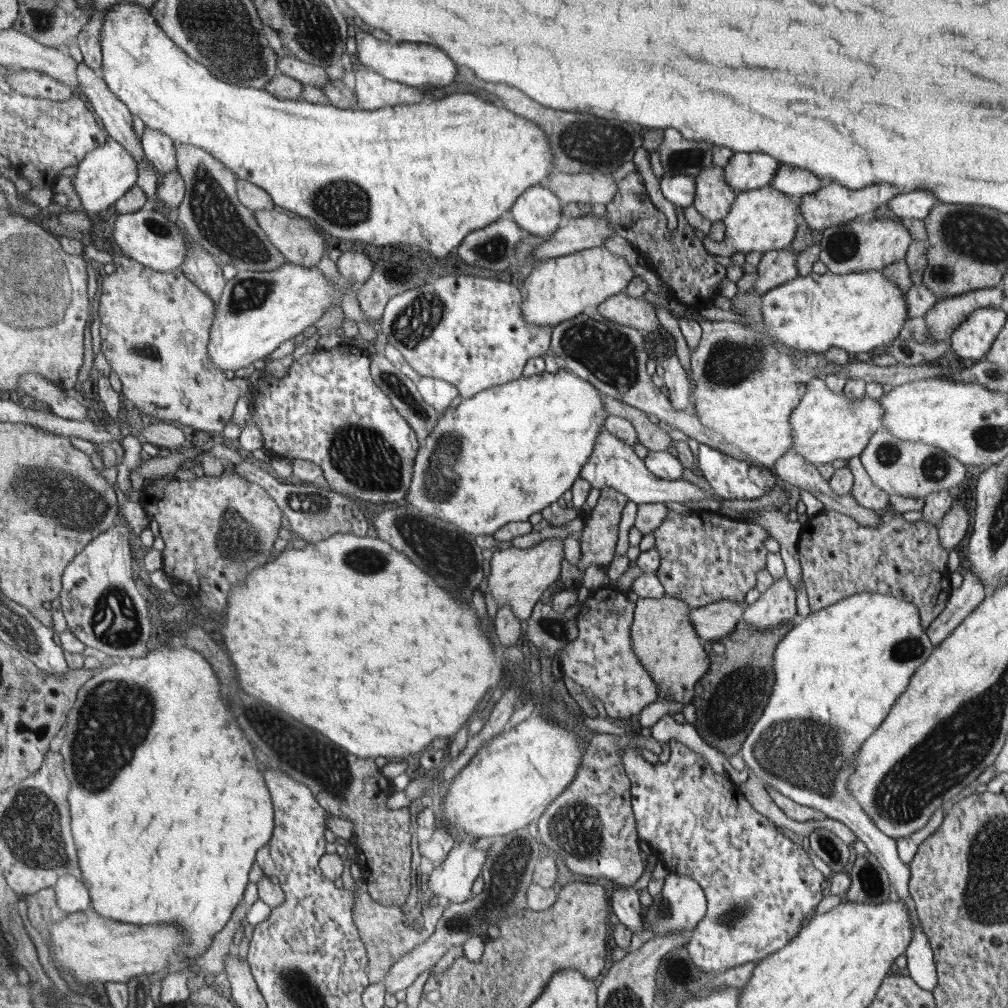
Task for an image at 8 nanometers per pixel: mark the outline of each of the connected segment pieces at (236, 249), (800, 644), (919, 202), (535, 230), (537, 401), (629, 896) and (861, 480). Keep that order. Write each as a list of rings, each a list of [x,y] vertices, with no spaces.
[[[174,142],[176,148],[176,164],[178,172],[185,184],[184,199],[178,205],[178,220],[188,227],[193,239],[205,248],[205,252],[220,265],[232,265],[238,271],[272,272],[284,265],[287,261],[278,248],[268,240],[268,236],[256,222],[254,211],[240,202],[236,185],[238,176],[228,166],[216,160],[209,152],[202,148]]]
[[[864,592],[810,611],[808,616],[798,619],[789,634],[778,643],[774,654],[774,687],[766,703],[765,714],[760,715],[739,756],[766,789],[772,786],[794,802],[819,810],[828,818],[840,820],[878,858],[888,872],[891,888],[896,890],[900,902],[906,904],[906,910],[913,917],[911,940],[904,952],[908,957],[908,974],[920,988],[932,991],[937,985],[937,973],[929,939],[916,918],[915,902],[909,891],[910,869],[900,860],[897,839],[880,832],[848,790],[848,777],[854,773],[854,752],[886,719],[894,701],[906,691],[914,671],[924,664],[934,649],[927,628],[920,624],[918,611],[914,604],[900,598]]]
[[[926,190],[912,191],[906,194],[896,194],[887,202],[888,210],[894,212],[898,220],[924,219],[930,209],[938,204],[932,192]]]
[[[542,184],[534,185],[510,207],[512,220],[525,230],[526,234],[548,236],[558,230],[566,220],[561,198]]]
[[[566,368],[487,388],[439,415],[438,424],[420,443],[413,481],[403,502],[474,537],[493,535],[510,522],[527,522],[528,516],[556,502],[578,478],[605,430],[606,416],[600,390]]]
[[[637,886],[615,888],[613,894],[614,902],[612,904],[614,914],[618,920],[632,933],[641,932],[642,926],[642,908],[643,905],[639,898],[639,889]]]
[[[858,457],[850,458],[847,468],[853,475],[853,486],[849,494],[860,506],[877,512],[890,504],[889,495],[872,483]]]

